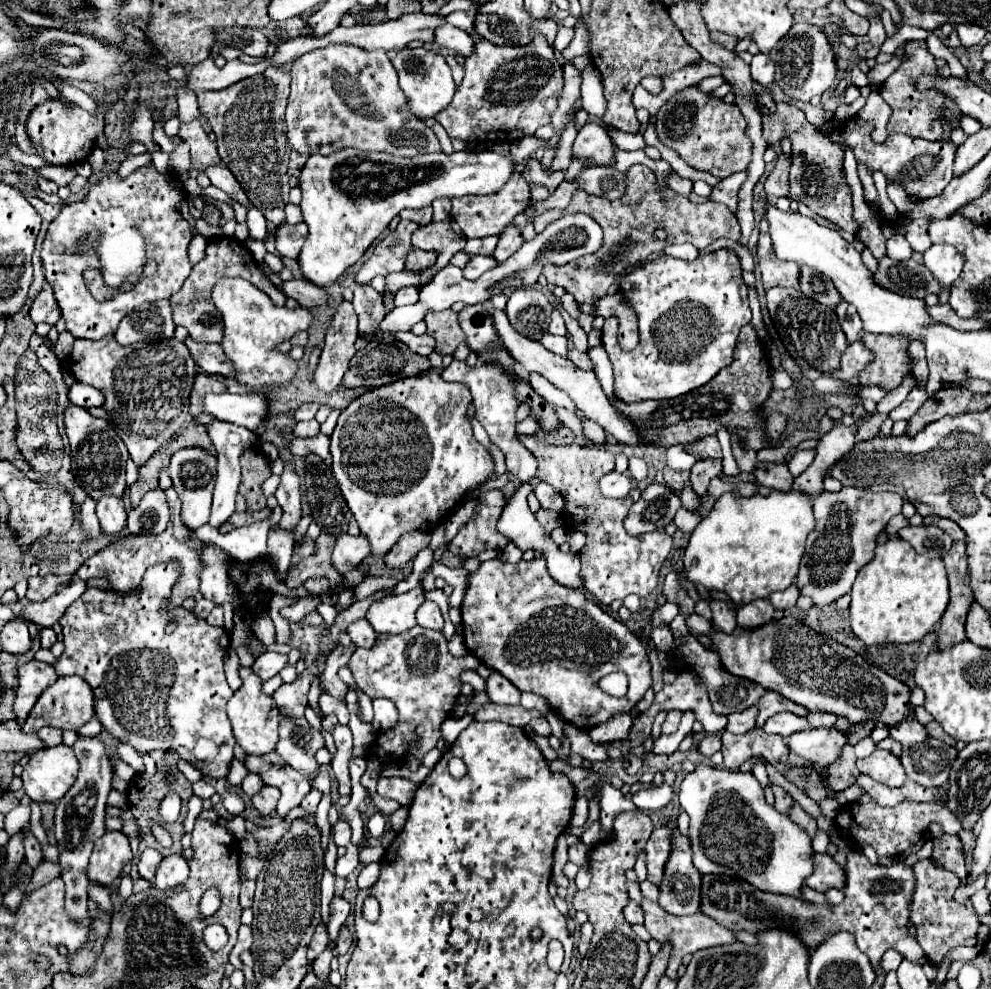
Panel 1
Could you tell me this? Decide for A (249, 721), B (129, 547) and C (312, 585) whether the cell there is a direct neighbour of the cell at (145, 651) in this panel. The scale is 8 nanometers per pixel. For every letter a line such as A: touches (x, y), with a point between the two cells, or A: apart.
A: touches (228, 718)
B: touches (174, 585)
C: apart

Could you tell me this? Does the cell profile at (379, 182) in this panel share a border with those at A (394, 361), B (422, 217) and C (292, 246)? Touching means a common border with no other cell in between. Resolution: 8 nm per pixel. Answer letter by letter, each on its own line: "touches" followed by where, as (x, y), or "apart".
A: apart
B: touches (414, 208)
C: touches (305, 240)

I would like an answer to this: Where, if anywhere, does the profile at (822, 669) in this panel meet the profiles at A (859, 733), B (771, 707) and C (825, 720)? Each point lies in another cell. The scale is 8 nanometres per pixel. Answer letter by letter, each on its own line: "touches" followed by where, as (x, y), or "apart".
A: touches (858, 723)
B: touches (789, 699)
C: touches (825, 712)

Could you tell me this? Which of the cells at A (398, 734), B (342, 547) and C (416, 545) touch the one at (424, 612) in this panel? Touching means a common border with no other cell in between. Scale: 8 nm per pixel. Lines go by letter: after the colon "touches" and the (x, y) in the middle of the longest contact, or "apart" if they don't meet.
A: touches (428, 627)
B: apart
C: apart

